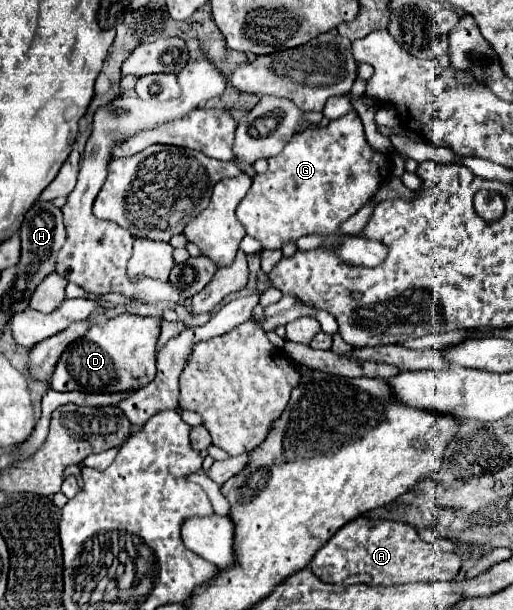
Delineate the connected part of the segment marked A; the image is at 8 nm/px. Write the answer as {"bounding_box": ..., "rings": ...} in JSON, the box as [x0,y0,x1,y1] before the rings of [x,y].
{"bounding_box":[309,517,461,585],"rings":[[[359,517],[339,529],[317,551],[309,567],[323,583],[399,585],[419,581],[451,581],[461,569],[461,559],[419,539],[413,525],[403,525],[403,521],[369,521],[367,517]]]}

